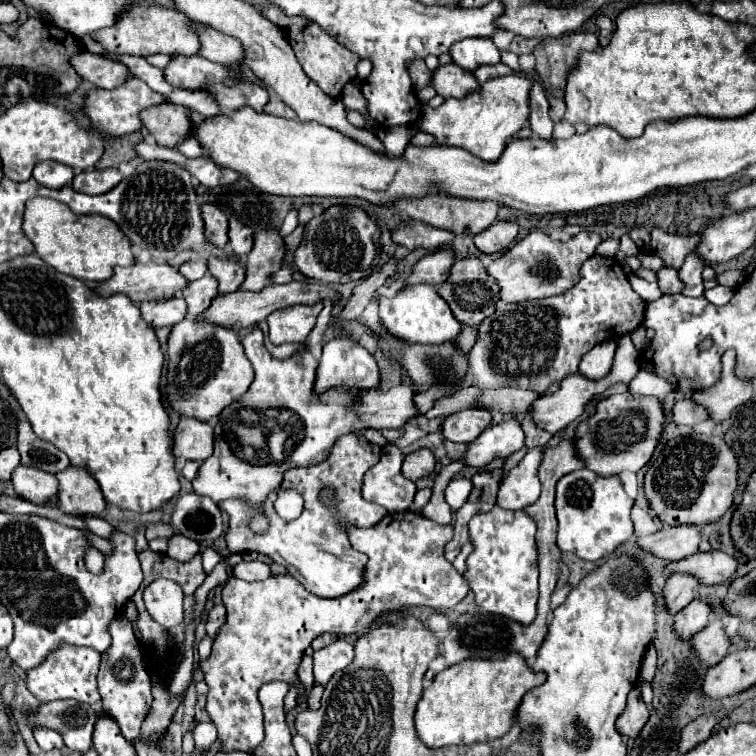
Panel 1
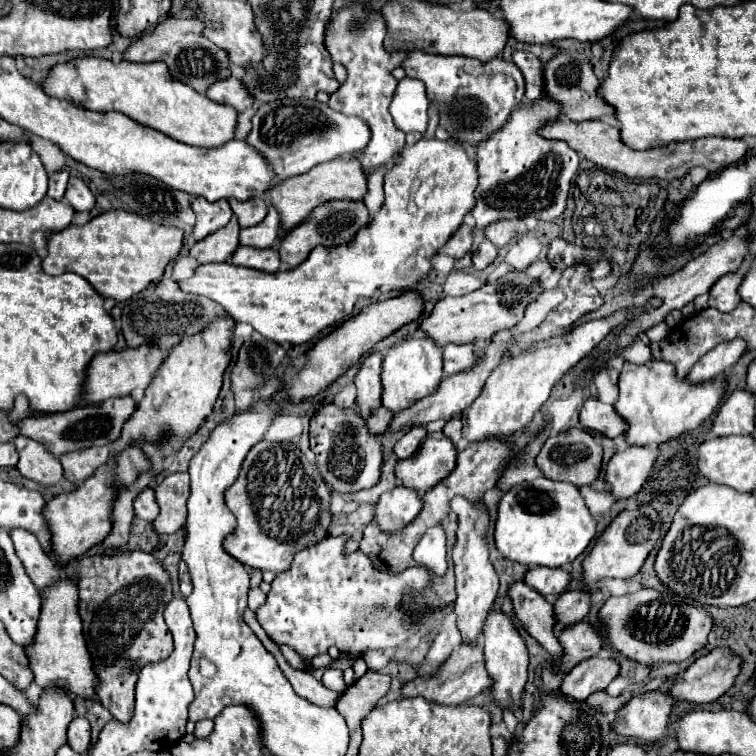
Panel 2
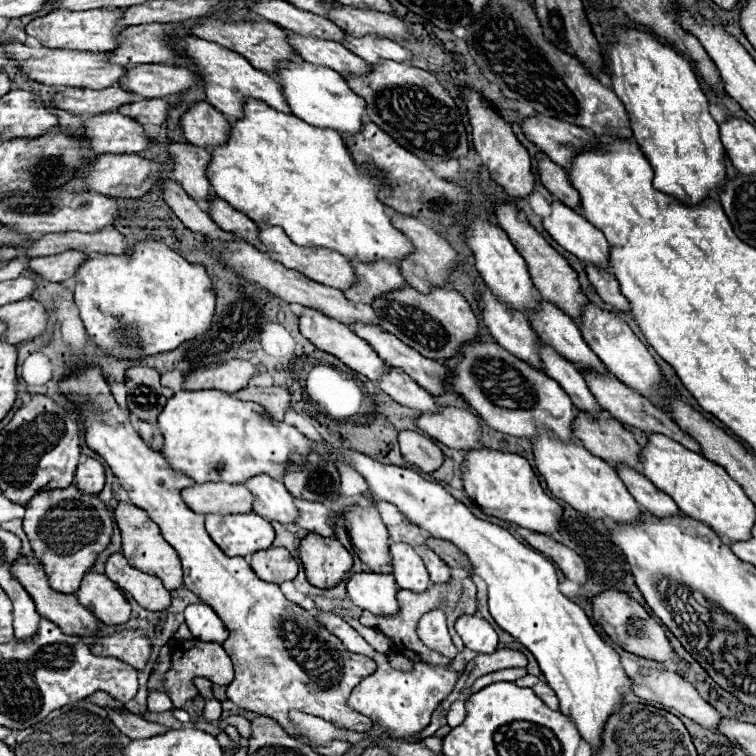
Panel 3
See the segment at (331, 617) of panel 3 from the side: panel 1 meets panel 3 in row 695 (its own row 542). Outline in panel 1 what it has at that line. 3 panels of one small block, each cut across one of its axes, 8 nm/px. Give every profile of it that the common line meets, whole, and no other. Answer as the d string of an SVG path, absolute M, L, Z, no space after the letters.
M394 512L386 514L384 520L380 520L374 528L350 528L348 536L356 550L368 550L368 564L364 568L364 582L356 590L340 598L314 596L306 592L304 586L290 574L272 574L262 582L246 582L232 576L226 582L222 590L222 600L226 606L226 624L214 638L210 658L200 662L204 680L210 688L206 710L210 714L210 720L218 728L218 740L222 744L220 752L252 752L262 744L264 716L262 704L258 700L258 690L262 684L272 680L286 680L288 684L296 686L298 698L306 694L304 684L298 680L298 666L304 656L304 650L316 636L324 632L332 632L338 638L358 634L364 632L378 616L386 612L398 612L410 606L428 606L434 610L454 608L470 592L470 586L464 580L464 576L460 576L454 570L454 566L444 558L444 546L452 540L452 526L440 526L414 512Z

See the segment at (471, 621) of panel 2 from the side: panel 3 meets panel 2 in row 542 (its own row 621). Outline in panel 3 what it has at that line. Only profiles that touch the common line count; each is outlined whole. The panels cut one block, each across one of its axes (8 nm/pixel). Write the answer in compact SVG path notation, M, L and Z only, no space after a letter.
M460 616L454 624L456 632L464 640L464 646L476 652L494 652L498 646L498 634L494 628L484 620L476 616Z

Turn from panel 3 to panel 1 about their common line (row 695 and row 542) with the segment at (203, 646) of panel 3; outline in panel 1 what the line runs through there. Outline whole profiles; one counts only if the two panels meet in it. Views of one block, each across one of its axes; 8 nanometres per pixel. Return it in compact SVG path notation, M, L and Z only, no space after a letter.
M174 534L170 540L168 540L168 550L166 554L174 560L180 560L180 562L188 562L194 554L196 554L196 542L194 540L188 540L180 534Z

